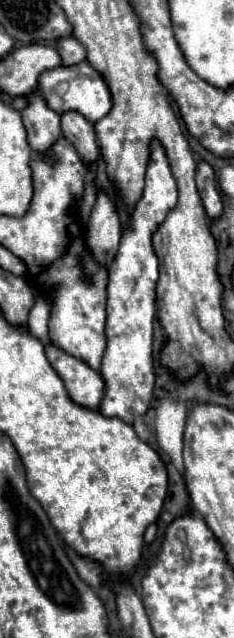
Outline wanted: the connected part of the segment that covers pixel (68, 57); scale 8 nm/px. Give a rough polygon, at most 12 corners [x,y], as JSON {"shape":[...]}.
{"shape":[[74,37],[58,39],[64,67],[86,61],[86,49]]}

